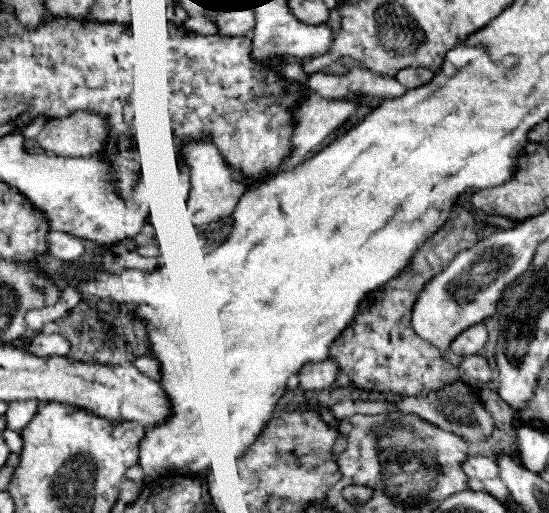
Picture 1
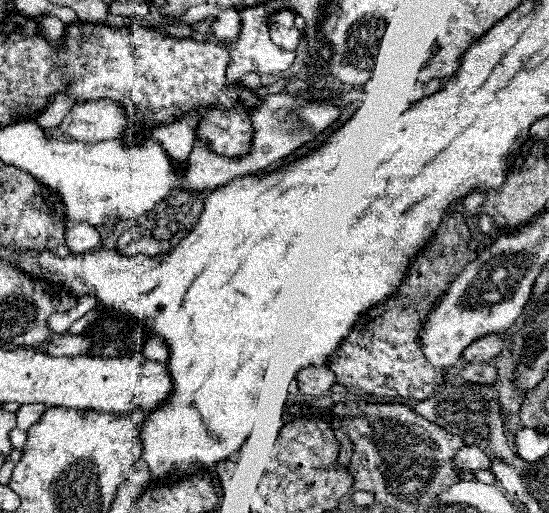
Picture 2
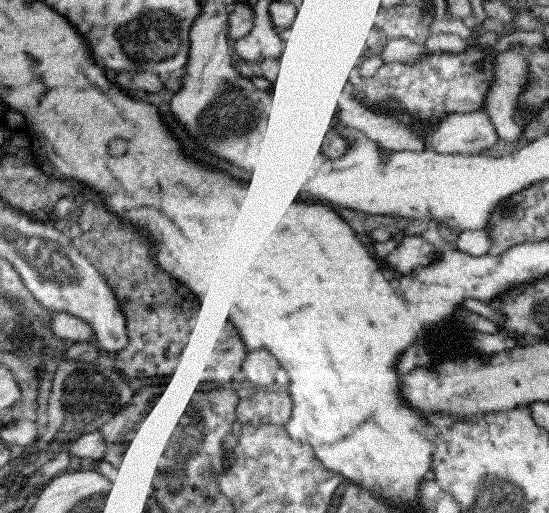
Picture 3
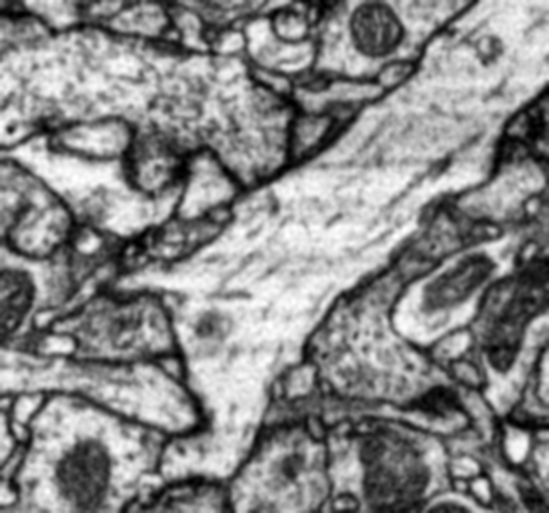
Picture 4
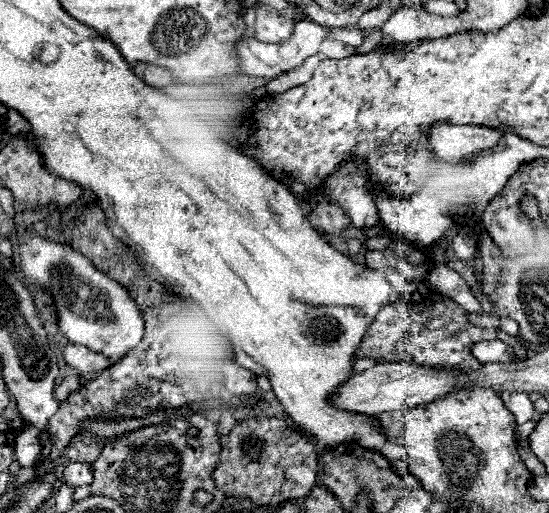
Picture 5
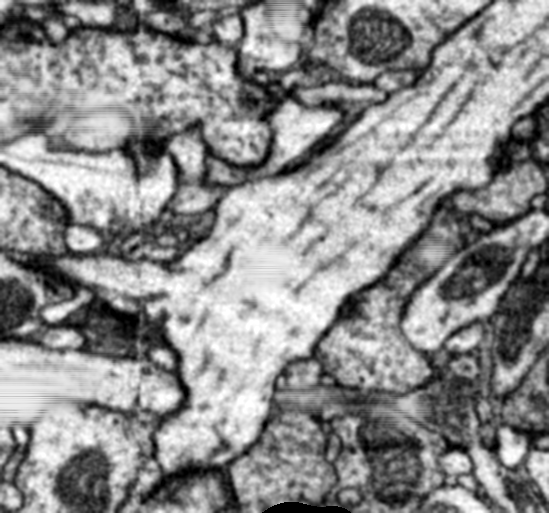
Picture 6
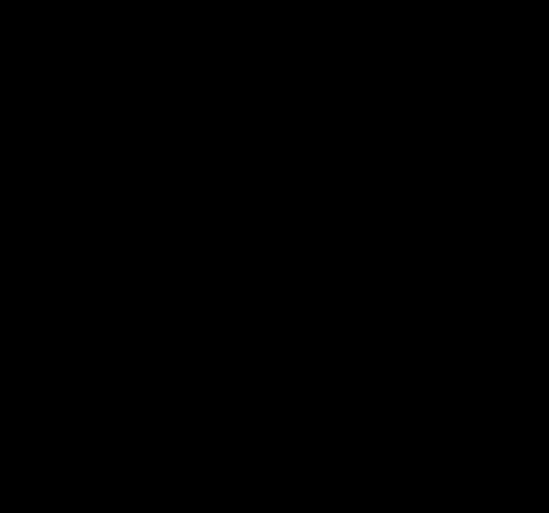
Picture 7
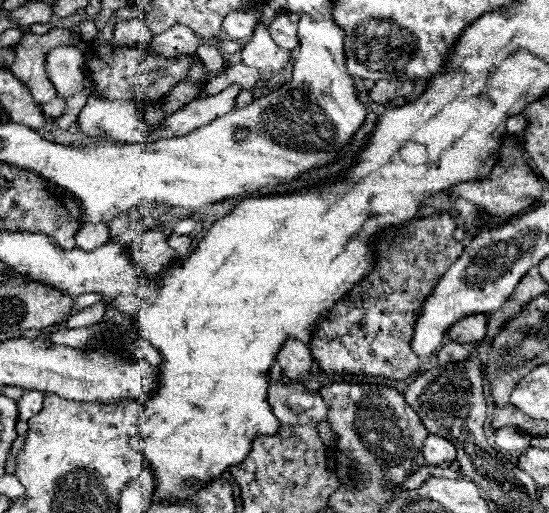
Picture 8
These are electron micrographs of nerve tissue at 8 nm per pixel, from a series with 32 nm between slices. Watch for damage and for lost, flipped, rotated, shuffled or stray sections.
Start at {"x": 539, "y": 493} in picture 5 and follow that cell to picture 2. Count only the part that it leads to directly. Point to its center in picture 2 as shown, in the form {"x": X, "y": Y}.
{"x": 4, "y": 496}

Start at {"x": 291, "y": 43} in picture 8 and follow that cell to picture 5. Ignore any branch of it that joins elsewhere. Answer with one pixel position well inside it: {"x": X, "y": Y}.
{"x": 272, "y": 26}

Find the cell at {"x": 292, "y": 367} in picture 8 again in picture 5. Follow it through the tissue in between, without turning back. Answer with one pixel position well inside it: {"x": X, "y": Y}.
{"x": 236, "y": 380}

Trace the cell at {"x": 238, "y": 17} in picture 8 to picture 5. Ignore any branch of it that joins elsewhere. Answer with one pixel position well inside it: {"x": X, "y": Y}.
{"x": 330, "y": 48}

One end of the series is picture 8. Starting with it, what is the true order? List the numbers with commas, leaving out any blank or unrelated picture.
8, 3, 2, 6, 1, 4, 5

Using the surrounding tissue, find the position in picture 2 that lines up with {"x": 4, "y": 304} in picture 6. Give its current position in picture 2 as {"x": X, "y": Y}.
{"x": 9, "y": 313}

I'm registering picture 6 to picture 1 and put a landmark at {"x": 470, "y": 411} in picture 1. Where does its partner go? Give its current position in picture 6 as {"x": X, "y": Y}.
{"x": 455, "y": 411}

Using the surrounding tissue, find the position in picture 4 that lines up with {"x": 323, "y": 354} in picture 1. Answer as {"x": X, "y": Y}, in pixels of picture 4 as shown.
{"x": 300, "y": 353}

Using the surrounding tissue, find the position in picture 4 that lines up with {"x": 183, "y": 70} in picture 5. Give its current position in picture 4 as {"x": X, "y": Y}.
{"x": 369, "y": 67}

